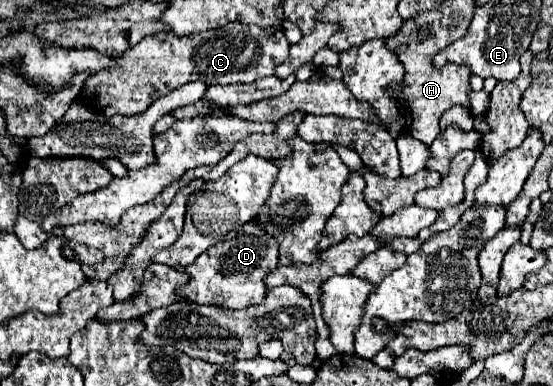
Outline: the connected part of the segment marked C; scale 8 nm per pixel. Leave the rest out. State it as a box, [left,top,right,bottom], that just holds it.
[84,24,288,116]

